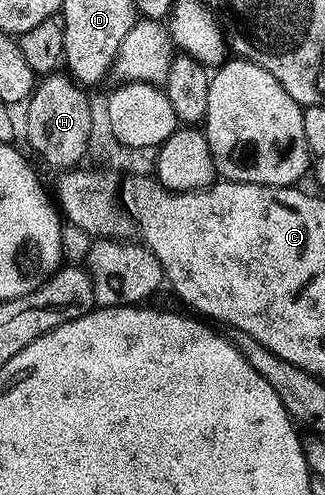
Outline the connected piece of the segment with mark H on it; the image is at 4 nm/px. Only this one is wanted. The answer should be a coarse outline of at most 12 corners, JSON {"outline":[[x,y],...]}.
{"outline":[[50,72],[24,110],[29,145],[72,169],[96,124],[87,91]]}

